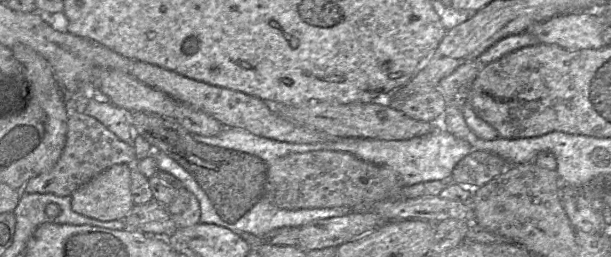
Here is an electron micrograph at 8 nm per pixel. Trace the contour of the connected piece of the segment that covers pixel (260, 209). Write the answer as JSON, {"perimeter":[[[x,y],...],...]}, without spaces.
{"perimeter":[[[261,197],[252,208],[234,223],[229,223],[227,229],[241,230],[257,237],[263,237],[273,229],[283,227],[300,228],[312,221],[343,216],[352,208],[309,208],[287,210],[277,207]]]}

